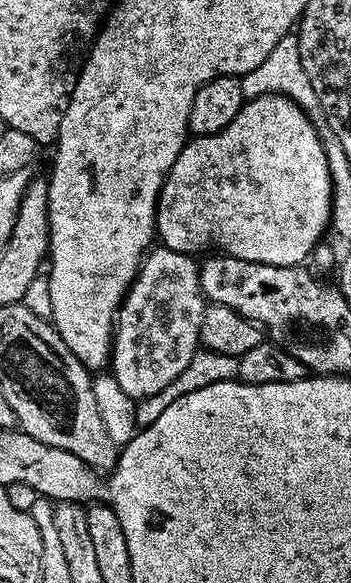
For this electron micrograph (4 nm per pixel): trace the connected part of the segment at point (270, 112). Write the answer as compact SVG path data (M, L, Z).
M263 94L257 98L250 98L245 101L243 108L238 112L238 116L234 116L234 120L230 120L230 124L226 124L226 128L222 128L222 132L214 132L213 134L201 134L193 137L191 140L185 141L182 152L178 156L178 160L174 160L174 164L170 168L170 172L164 177L164 187L160 190L160 199L156 205L156 232L159 241L166 248L170 248L174 252L182 252L183 254L190 254L193 256L199 255L199 250L208 250L204 252L223 252L228 254L231 258L241 258L242 260L250 260L258 264L270 264L271 266L299 266L309 261L310 255L318 245L318 243L325 236L324 229L327 231L330 226L330 219L332 216L332 177L330 176L330 168L326 160L326 152L324 151L324 143L320 140L320 133L316 130L316 125L308 118L308 113L303 110L298 103L290 100L284 94Z

